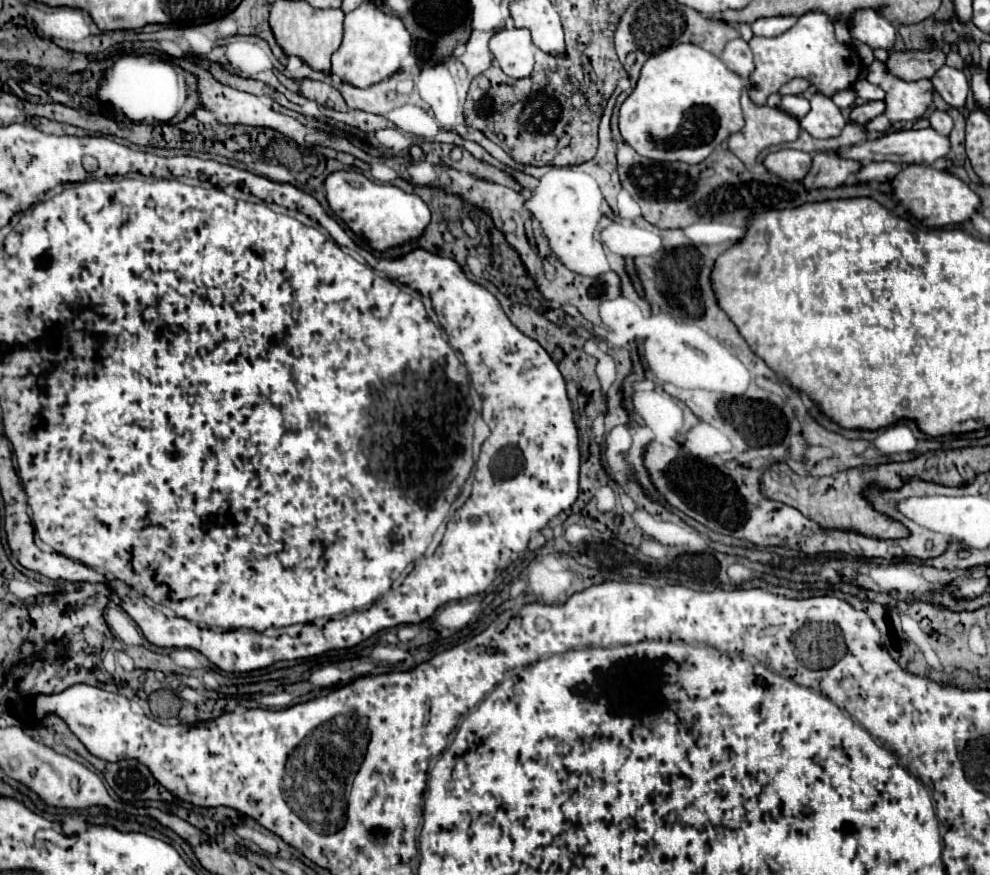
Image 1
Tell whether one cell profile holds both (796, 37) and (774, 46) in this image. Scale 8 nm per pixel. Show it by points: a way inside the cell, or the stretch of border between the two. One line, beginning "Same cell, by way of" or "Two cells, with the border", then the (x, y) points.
Same cell, by way of (785, 46)

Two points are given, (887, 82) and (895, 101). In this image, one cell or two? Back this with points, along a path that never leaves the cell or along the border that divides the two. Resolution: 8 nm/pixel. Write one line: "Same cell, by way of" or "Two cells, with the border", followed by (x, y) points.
Same cell, by way of (897, 88)

